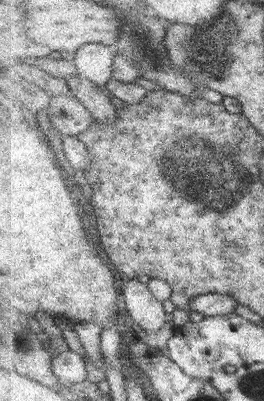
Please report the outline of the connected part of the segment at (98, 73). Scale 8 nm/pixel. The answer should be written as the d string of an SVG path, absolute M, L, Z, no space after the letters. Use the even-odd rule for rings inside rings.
M90 43L82 46L75 57L79 74L105 88L113 78L116 47L104 44Z

